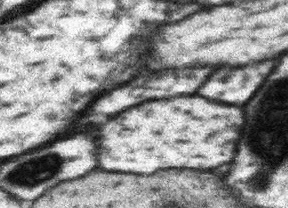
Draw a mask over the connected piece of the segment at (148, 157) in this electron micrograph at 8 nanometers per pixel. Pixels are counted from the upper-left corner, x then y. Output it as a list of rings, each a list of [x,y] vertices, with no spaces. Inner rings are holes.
[[[175,97],[175,99],[157,99],[145,101],[141,105],[129,107],[123,113],[109,119],[97,131],[97,167],[103,171],[119,171],[119,173],[135,173],[147,175],[159,169],[213,169],[233,159],[235,151],[235,127],[237,135],[243,123],[243,115],[239,107],[219,105],[207,101],[203,97]]]

